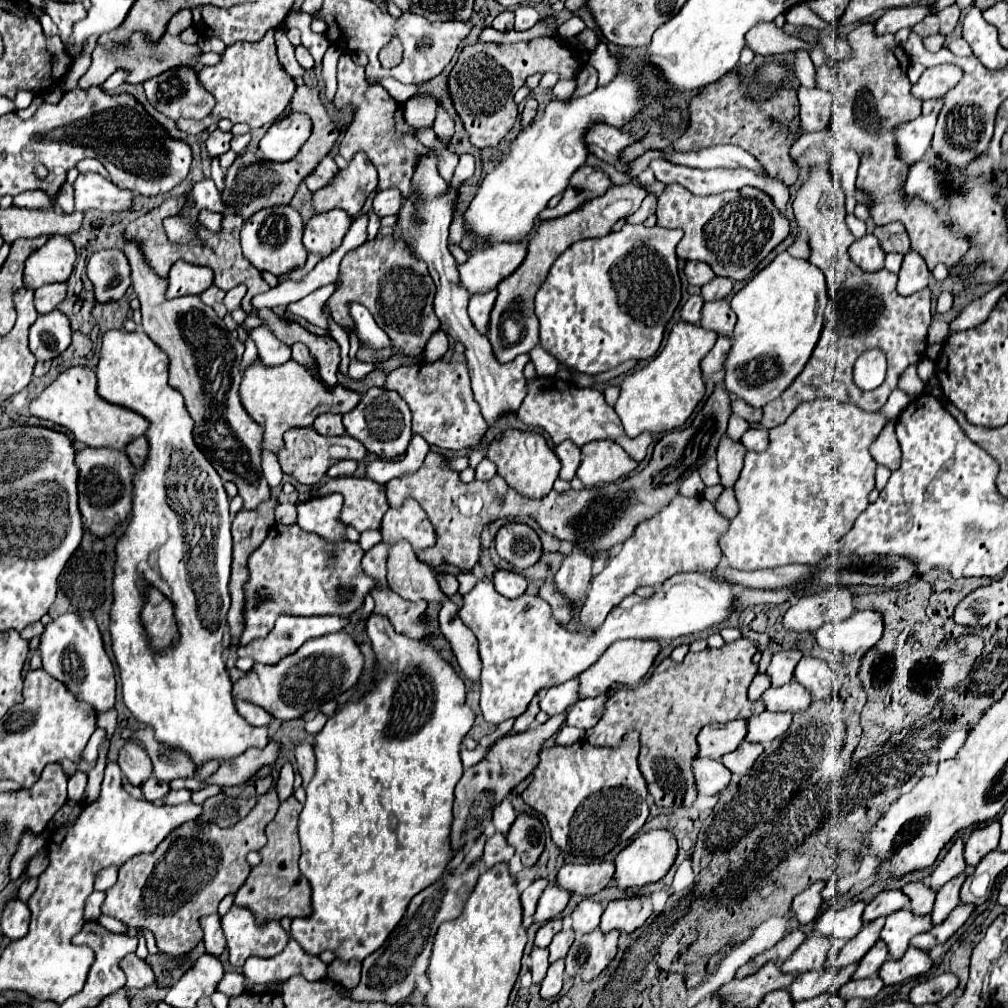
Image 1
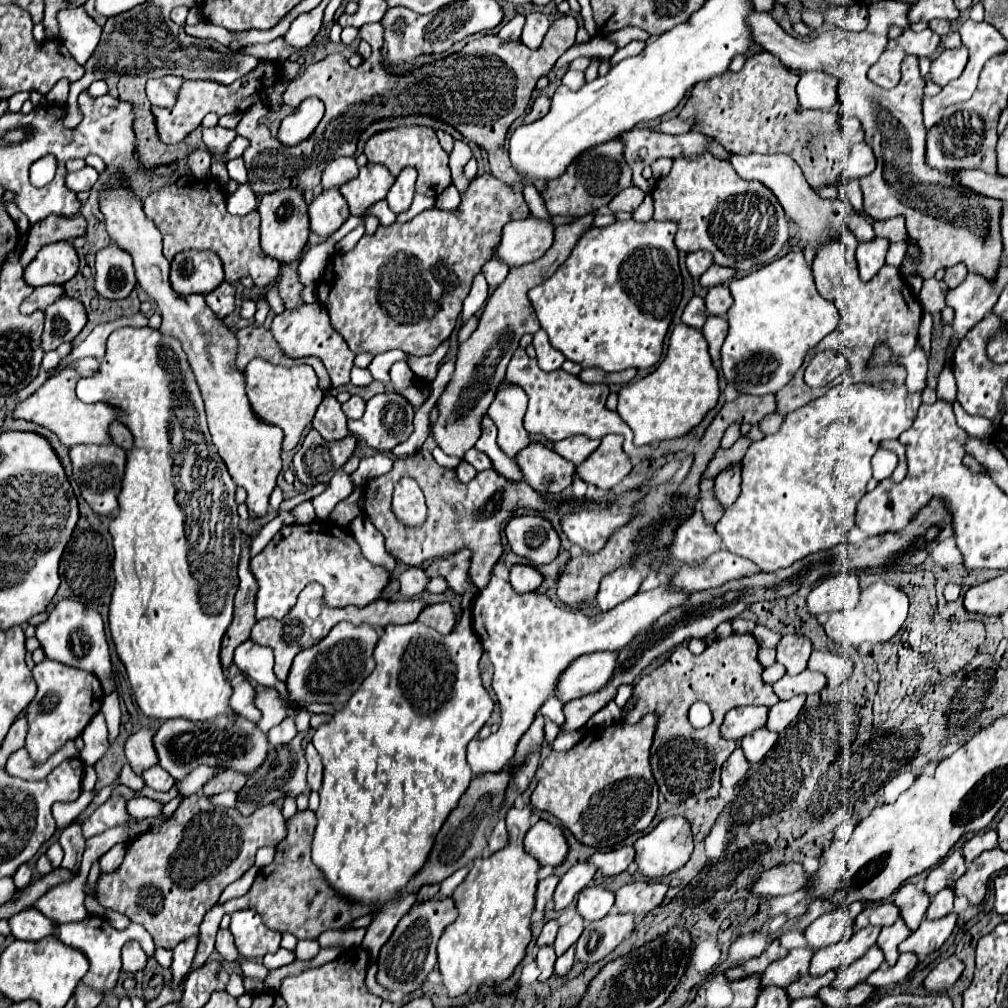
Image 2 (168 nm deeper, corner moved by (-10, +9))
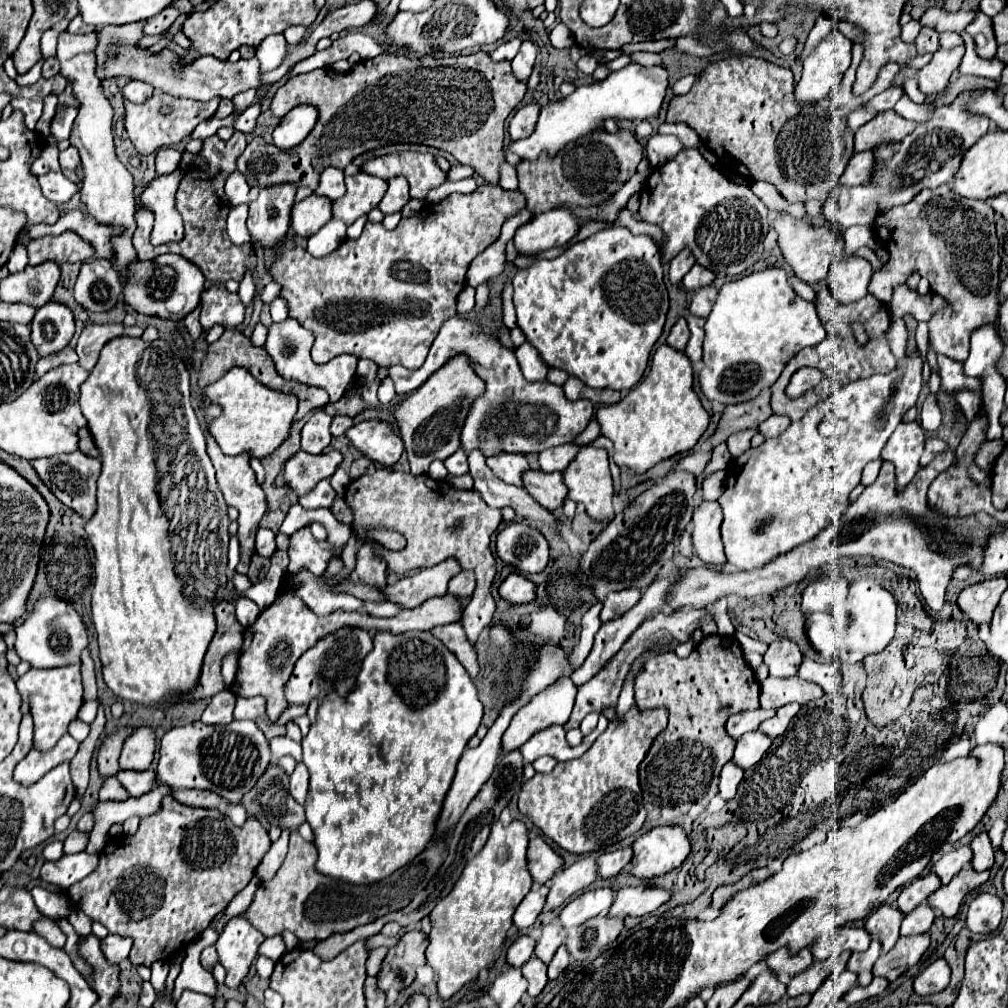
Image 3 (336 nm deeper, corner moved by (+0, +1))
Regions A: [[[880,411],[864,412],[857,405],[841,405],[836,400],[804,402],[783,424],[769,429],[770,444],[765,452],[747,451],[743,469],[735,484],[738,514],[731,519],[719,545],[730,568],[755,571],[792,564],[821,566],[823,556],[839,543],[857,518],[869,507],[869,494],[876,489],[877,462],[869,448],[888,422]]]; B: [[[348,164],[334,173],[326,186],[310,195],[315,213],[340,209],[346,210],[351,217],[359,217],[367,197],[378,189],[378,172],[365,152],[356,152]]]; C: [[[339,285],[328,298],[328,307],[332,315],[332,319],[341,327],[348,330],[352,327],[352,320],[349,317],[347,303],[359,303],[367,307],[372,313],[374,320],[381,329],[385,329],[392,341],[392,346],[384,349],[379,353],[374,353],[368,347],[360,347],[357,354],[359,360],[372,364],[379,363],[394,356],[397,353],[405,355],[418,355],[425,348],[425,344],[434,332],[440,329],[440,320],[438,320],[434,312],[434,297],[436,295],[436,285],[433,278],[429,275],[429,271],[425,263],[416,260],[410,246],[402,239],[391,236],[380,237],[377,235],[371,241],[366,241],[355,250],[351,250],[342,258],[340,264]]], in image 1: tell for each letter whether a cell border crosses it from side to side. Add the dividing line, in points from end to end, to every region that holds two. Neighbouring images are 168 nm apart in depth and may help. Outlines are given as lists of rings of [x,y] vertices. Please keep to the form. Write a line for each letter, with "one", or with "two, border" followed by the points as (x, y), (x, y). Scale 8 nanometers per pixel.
A: one
B: one
C: one

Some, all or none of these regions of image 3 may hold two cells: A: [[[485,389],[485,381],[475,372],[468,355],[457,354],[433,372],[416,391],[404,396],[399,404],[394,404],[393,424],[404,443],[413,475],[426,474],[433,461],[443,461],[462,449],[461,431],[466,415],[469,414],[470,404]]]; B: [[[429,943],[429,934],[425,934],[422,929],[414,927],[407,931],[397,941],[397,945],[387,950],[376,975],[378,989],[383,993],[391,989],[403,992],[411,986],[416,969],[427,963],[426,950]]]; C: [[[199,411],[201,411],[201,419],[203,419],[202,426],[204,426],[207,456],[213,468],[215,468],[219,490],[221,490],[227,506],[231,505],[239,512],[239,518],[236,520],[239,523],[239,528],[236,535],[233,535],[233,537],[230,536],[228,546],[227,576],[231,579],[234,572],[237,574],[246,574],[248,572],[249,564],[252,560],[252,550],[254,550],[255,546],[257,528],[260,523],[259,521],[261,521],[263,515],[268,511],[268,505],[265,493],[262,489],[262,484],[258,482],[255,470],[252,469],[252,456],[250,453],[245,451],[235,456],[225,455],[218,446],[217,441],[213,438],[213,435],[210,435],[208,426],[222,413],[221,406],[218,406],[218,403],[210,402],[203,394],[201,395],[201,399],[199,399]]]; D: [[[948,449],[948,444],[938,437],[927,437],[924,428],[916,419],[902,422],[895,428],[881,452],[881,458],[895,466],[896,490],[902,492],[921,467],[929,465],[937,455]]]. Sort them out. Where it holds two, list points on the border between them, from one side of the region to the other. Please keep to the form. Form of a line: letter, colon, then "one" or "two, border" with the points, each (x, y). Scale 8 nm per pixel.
A: one
B: one
C: two, border (235, 536), (240, 543), (240, 556), (235, 567), (236, 571)
D: two, border (927, 437), (924, 440), (924, 448), (918, 459), (921, 466)

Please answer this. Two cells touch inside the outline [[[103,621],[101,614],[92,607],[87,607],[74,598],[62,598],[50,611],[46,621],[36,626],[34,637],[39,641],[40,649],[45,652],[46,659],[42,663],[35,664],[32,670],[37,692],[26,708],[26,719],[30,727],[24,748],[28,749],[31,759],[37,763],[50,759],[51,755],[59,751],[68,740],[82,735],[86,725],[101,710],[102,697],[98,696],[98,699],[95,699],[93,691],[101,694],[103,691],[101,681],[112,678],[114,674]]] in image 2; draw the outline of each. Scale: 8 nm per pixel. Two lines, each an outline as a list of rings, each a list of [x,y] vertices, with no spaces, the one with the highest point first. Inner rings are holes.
[[[62,598],[50,611],[46,621],[36,626],[34,637],[45,652],[46,659],[88,671],[102,681],[112,678],[114,674],[103,621],[101,614],[92,607],[74,598]]]
[[[50,659],[35,664],[32,674],[37,692],[26,708],[26,719],[30,727],[24,748],[28,749],[31,759],[43,763],[59,751],[68,740],[82,735],[86,725],[101,710],[102,697],[98,696],[98,699],[95,699],[93,691],[101,694],[103,689],[101,680],[93,673]]]

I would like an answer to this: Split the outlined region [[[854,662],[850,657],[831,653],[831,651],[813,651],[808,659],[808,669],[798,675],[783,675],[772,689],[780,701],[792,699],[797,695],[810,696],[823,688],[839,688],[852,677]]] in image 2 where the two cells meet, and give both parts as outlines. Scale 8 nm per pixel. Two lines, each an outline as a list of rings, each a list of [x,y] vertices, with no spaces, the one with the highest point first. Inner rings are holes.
[[[813,651],[808,659],[808,669],[822,673],[827,678],[826,687],[836,689],[852,677],[854,662],[850,657],[831,653],[831,651]]]
[[[805,669],[798,675],[783,675],[775,684],[772,684],[772,689],[780,701],[792,699],[797,695],[810,696],[817,694],[827,685],[827,678],[822,673]]]

